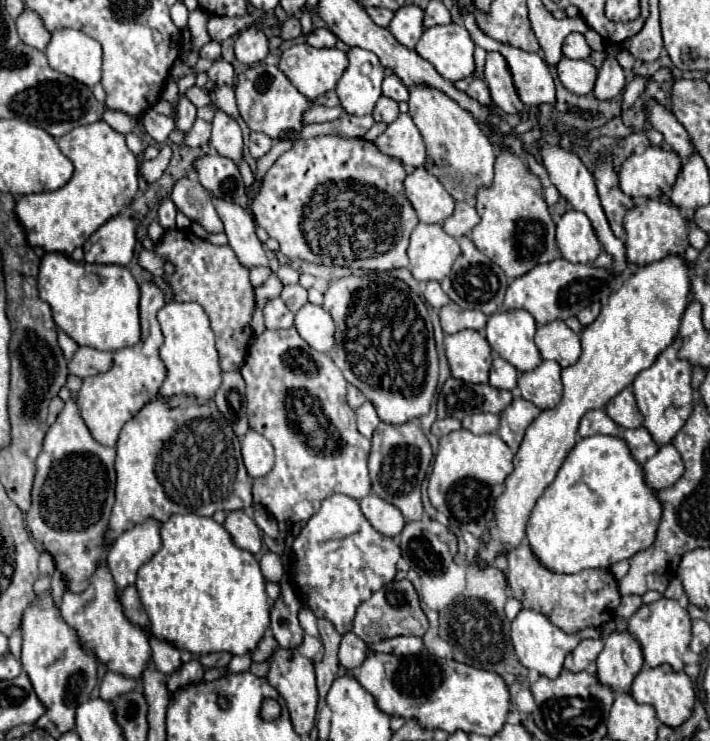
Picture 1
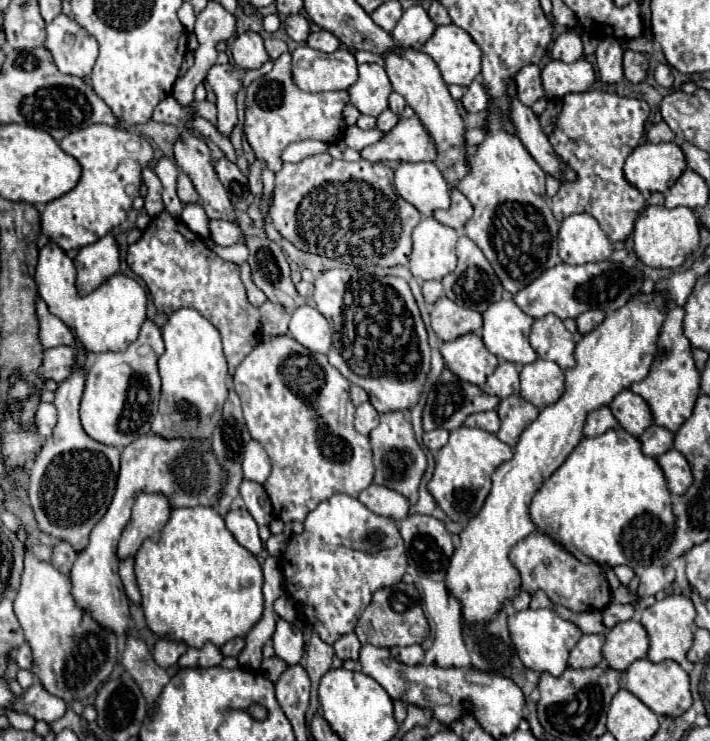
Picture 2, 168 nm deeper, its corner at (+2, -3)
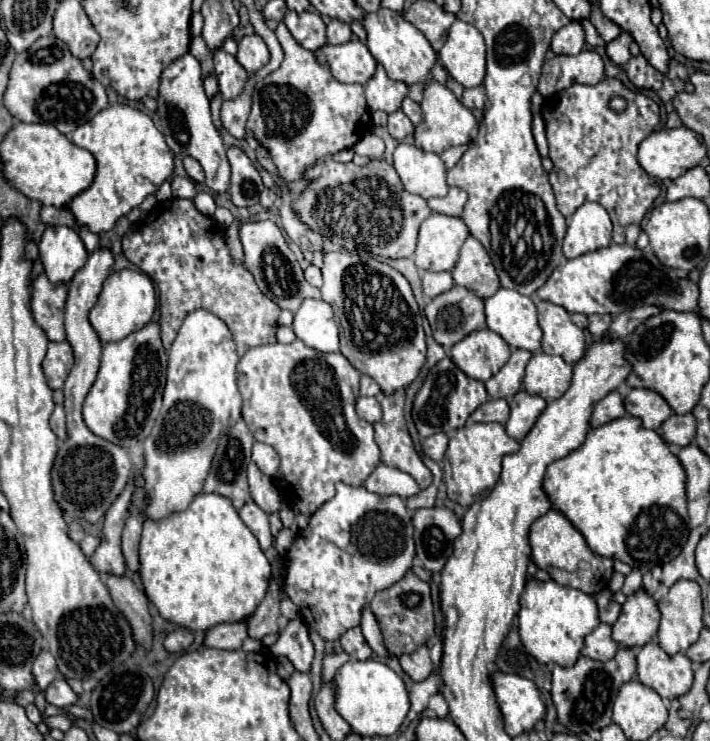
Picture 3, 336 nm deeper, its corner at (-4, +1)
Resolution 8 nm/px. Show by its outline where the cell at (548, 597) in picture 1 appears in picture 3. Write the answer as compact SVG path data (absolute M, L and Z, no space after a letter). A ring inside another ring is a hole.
M550 508L548 514L540 516L532 528L530 528L530 548L532 548L532 562L550 574L550 578L562 586L578 588L590 596L598 594L608 586L608 580L612 576L612 560L596 556L584 536L570 524L566 516L562 516L558 510Z

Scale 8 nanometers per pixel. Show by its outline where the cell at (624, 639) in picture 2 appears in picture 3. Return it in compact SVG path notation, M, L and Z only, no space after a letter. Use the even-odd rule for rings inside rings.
M640 590L622 604L622 614L612 626L612 640L622 648L640 648L656 636L658 624L660 612L656 600Z

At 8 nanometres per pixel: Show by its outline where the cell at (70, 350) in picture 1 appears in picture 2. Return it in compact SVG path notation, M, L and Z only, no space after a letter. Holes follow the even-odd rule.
M40 296L36 298L36 316L38 316L38 322L40 322L38 338L40 338L42 348L74 344L74 336L72 336L70 328L60 318L56 318L54 314L48 312L48 306Z

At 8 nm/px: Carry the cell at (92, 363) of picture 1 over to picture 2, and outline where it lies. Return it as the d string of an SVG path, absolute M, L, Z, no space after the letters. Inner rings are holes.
M58 346L58 348L44 350L44 360L38 368L38 376L44 382L64 380L72 372L74 356L76 356L76 350L72 346Z

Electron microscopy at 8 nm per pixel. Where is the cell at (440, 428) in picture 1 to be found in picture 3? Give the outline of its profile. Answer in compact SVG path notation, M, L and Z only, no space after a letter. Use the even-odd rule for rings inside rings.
M438 432L434 436L428 436L422 440L422 450L426 456L430 456L432 460L440 462L444 458L444 452L448 448L448 436L444 432Z

